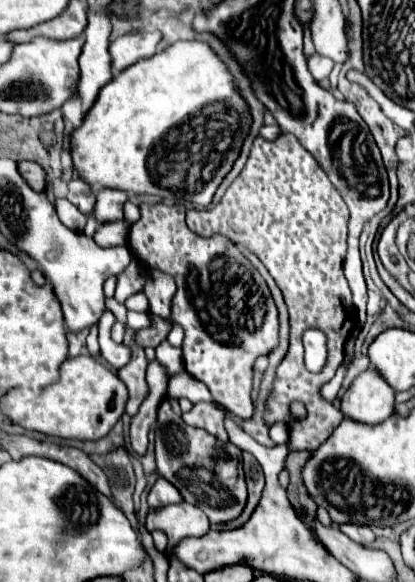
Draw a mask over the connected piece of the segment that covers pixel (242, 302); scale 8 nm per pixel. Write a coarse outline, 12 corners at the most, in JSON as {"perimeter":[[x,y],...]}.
{"perimeter":[[140,205],[130,249],[176,275],[186,371],[252,419],[252,365],[278,347],[278,307],[224,235],[186,207]]}

